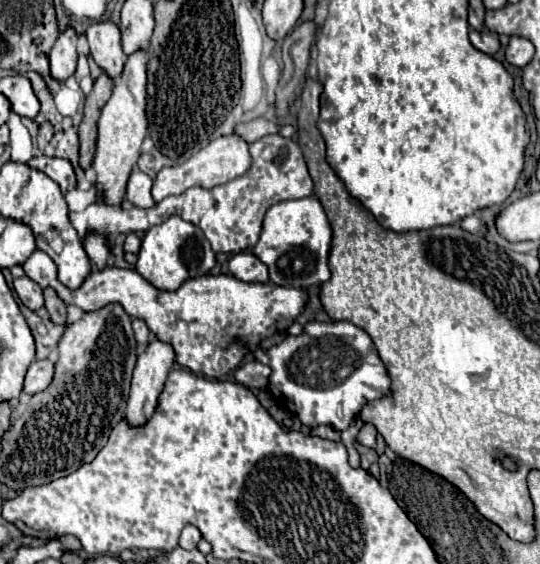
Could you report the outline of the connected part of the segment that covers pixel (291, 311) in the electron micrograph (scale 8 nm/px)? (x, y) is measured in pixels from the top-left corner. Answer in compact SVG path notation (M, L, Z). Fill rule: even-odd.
M35 250L23 264L25 274L41 288L53 288L65 304L79 306L83 310L101 308L109 302L123 304L131 318L143 320L149 330L163 342L169 342L175 350L175 360L191 372L221 378L235 370L241 360L257 348L257 344L275 332L287 330L295 318L305 310L307 290L267 284L241 282L227 274L207 274L189 278L177 292L163 292L151 286L139 272L125 268L91 270L85 282L77 290L65 288L57 278L55 262L41 250Z

